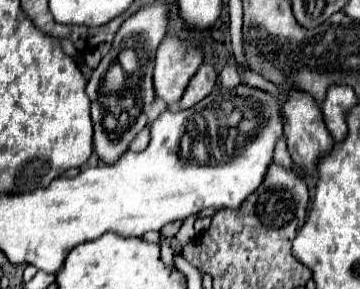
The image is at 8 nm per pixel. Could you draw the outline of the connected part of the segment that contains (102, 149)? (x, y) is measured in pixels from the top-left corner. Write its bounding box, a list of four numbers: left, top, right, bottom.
[93,112,147,166]

